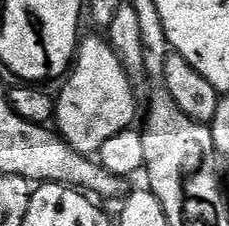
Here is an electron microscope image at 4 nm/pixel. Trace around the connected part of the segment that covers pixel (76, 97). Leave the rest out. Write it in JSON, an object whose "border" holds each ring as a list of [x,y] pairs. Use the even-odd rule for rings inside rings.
{"border":[[[90,36],[79,43],[72,71],[64,83],[62,93],[56,96],[56,128],[62,139],[78,152],[96,154],[112,134],[120,134],[133,125],[130,123],[134,120],[136,88],[105,39]]]}

